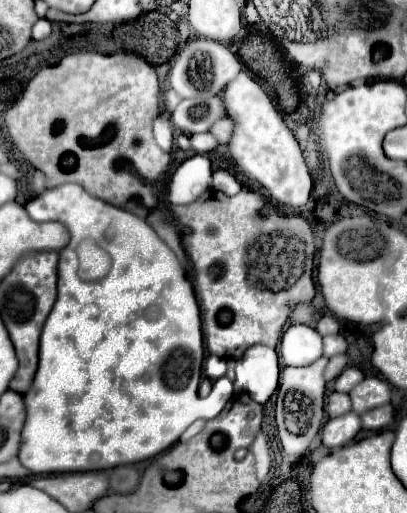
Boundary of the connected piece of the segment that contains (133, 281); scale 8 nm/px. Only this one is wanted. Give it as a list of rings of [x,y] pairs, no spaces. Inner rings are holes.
[[[63,184],[59,188],[51,188],[45,194],[37,196],[35,200],[31,200],[27,206],[27,212],[33,220],[37,222],[61,222],[63,226],[67,226],[69,234],[71,234],[71,242],[65,250],[59,252],[59,280],[57,280],[57,302],[43,326],[41,332],[41,346],[39,346],[39,368],[33,380],[31,390],[25,394],[25,404],[27,404],[27,420],[23,426],[23,436],[21,436],[21,450],[19,450],[19,462],[35,472],[35,474],[63,474],[63,472],[89,472],[89,470],[107,470],[107,468],[115,468],[115,466],[123,466],[123,464],[133,464],[133,462],[143,462],[149,458],[155,458],[157,454],[165,452],[169,446],[173,446],[179,436],[191,426],[191,382],[199,382],[201,374],[199,374],[199,354],[203,354],[203,334],[199,334],[199,342],[195,342],[195,330],[199,330],[199,326],[191,326],[191,322],[201,322],[201,312],[199,306],[195,306],[197,298],[195,294],[191,294],[193,284],[185,278],[185,270],[181,268],[177,256],[173,254],[173,250],[153,232],[153,228],[139,216],[125,212],[117,206],[105,204],[99,198],[91,198],[79,184]],[[83,238],[91,238],[95,240],[103,250],[107,250],[113,258],[113,266],[111,272],[97,282],[83,282],[77,276],[77,260],[75,260],[75,244],[79,244]],[[175,350],[187,350],[191,354],[189,366],[195,366],[195,370],[191,370],[191,382],[185,384],[185,388],[171,388],[165,382],[165,364],[167,360],[173,356]]]

